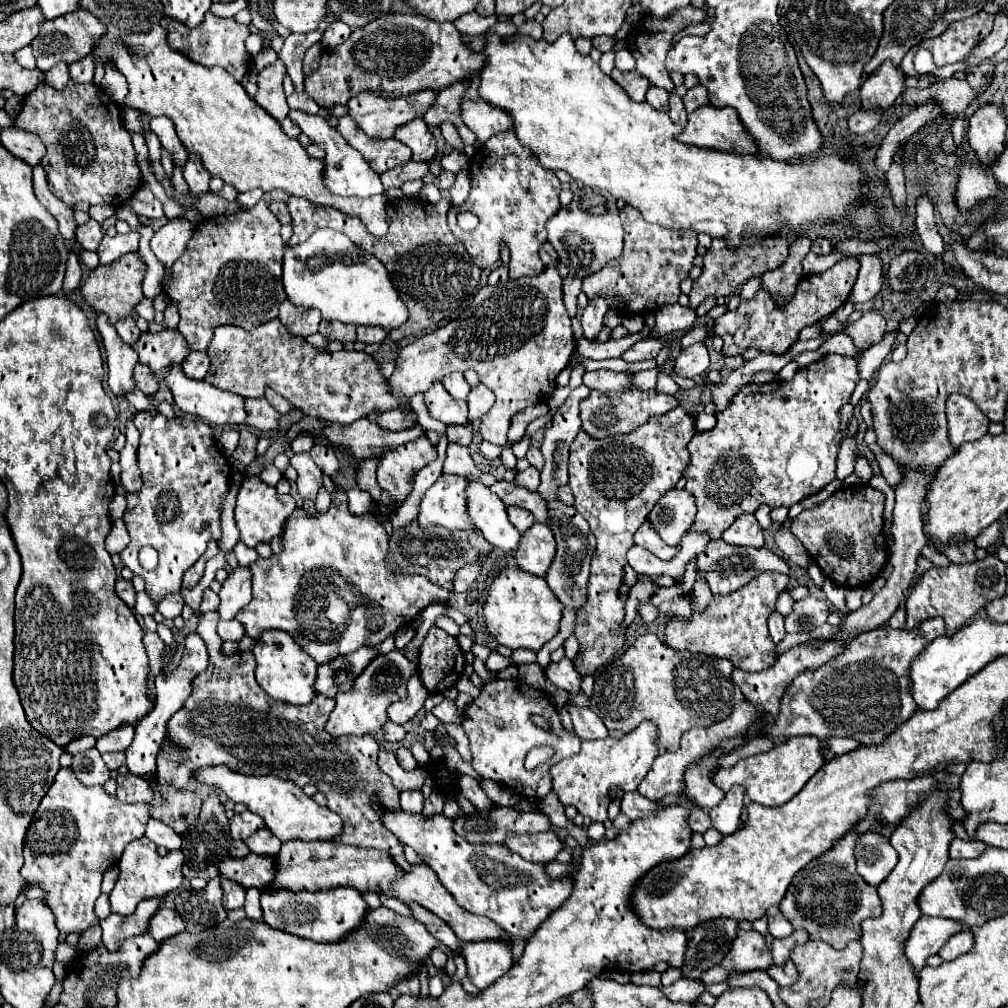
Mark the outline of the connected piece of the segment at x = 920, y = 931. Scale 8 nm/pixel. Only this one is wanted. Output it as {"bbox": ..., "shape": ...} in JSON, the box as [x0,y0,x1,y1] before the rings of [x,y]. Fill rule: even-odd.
{"bbox":[906,917,962,973],"shape":[[[920,917],[906,941],[906,957],[914,965],[916,973],[926,965],[926,959],[930,955],[936,955],[940,947],[960,931],[962,925],[954,919]]]}

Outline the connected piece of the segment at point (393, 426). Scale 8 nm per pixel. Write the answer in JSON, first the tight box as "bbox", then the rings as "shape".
{"bbox":[374,411,416,431],"shape":[[[392,411],[392,413],[378,413],[378,417],[374,419],[378,423],[378,427],[382,429],[390,429],[390,431],[402,431],[406,427],[412,427],[414,421],[416,421],[416,413],[410,413],[410,415],[398,415],[398,411]]]}

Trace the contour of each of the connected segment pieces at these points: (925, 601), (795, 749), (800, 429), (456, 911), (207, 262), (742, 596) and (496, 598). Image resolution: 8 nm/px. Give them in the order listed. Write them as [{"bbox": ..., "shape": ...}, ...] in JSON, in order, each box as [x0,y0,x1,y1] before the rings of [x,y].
[{"bbox":[906,551,1006,635],"shape":[[[990,551],[982,561],[972,561],[966,565],[950,565],[946,569],[932,567],[926,571],[918,583],[912,587],[912,593],[906,601],[906,629],[912,629],[920,621],[932,617],[944,617],[946,621],[946,635],[952,635],[956,627],[962,627],[966,621],[976,617],[988,601],[1000,599],[1006,591],[1006,565],[998,559],[994,551]]]},{"bbox":[714,735,824,807],"shape":[[[802,735],[802,737],[792,737],[784,741],[782,745],[774,747],[768,753],[758,753],[758,755],[740,759],[736,765],[728,769],[720,769],[714,775],[714,783],[722,791],[728,791],[732,785],[744,785],[746,795],[752,801],[766,807],[778,807],[790,801],[822,765],[824,765],[822,743],[812,735]]]},{"bbox":[684,355,858,539],"shape":[[[826,355],[808,367],[798,369],[792,381],[744,385],[730,407],[718,413],[716,427],[712,431],[696,433],[690,441],[692,461],[684,475],[688,479],[686,489],[696,497],[698,505],[696,521],[690,531],[702,531],[712,539],[718,539],[738,515],[754,513],[760,503],[768,503],[770,507],[792,507],[834,481],[836,457],[842,443],[838,411],[850,401],[858,381],[858,363],[854,357]]]},{"bbox":[272,841,510,943],"shape":[[[314,841],[314,843],[284,843],[278,857],[278,871],[272,887],[286,887],[292,891],[320,891],[320,889],[332,889],[340,885],[350,885],[358,891],[374,891],[374,893],[386,893],[402,903],[418,903],[426,909],[430,909],[434,915],[444,919],[450,929],[458,935],[460,941],[470,943],[470,941],[482,941],[482,939],[504,939],[508,941],[510,937],[502,927],[498,927],[492,919],[472,915],[466,909],[462,909],[454,897],[438,883],[438,877],[428,865],[414,865],[412,871],[404,873],[390,863],[390,855],[386,851],[378,849],[360,849],[360,847],[350,847],[350,845],[338,845],[332,841]]]},{"bbox":[166,191,288,351],"shape":[[[274,191],[270,195],[264,195],[262,201],[252,209],[204,219],[196,227],[184,255],[172,265],[172,279],[166,285],[166,293],[170,299],[178,301],[178,311],[180,311],[178,331],[186,337],[190,349],[206,351],[212,339],[212,331],[218,325],[236,325],[250,331],[278,317],[278,307],[286,299],[286,291],[282,287],[284,241],[280,237],[280,221],[268,209],[268,203],[274,199],[286,201],[288,195],[284,195],[282,191]]]},{"bbox":[664,573,788,671],"shape":[[[764,573],[730,595],[714,597],[702,611],[696,607],[692,591],[684,593],[692,603],[690,619],[666,615],[664,643],[674,651],[700,651],[714,657],[726,657],[742,671],[764,671],[776,663],[776,645],[768,635],[768,617],[776,611],[776,599],[788,589],[788,577],[782,573]]]},{"bbox":[482,567,562,651],"shape":[[[504,567],[488,587],[482,613],[484,625],[488,633],[498,641],[498,645],[506,645],[510,649],[524,647],[540,651],[540,647],[558,633],[562,609],[562,603],[556,599],[550,587],[546,587],[542,577],[534,577],[520,567]]]}]

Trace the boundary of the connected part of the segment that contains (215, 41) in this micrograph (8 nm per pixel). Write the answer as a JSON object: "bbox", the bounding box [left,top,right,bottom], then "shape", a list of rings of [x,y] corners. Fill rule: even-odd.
{"bbox":[160,13,250,81],"shape":[[[206,13],[204,21],[194,29],[182,29],[182,23],[168,17],[162,17],[160,25],[168,31],[168,45],[194,63],[200,63],[204,67],[220,65],[236,81],[242,81],[246,71],[250,69],[250,55],[244,49],[244,41],[250,35],[250,31],[246,25],[238,25],[234,19],[220,19],[220,17],[214,17],[212,13]]]}

